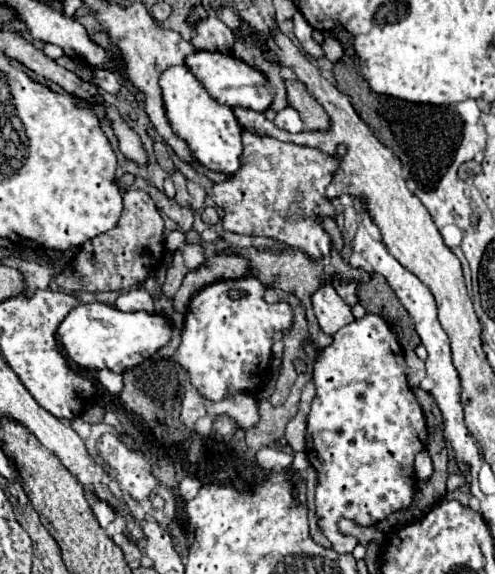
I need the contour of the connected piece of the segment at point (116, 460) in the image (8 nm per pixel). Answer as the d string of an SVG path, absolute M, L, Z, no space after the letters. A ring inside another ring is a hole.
M104 435L98 441L98 451L114 471L118 487L134 499L146 499L158 485L150 475L150 463L142 453L126 449L126 445L114 435Z

